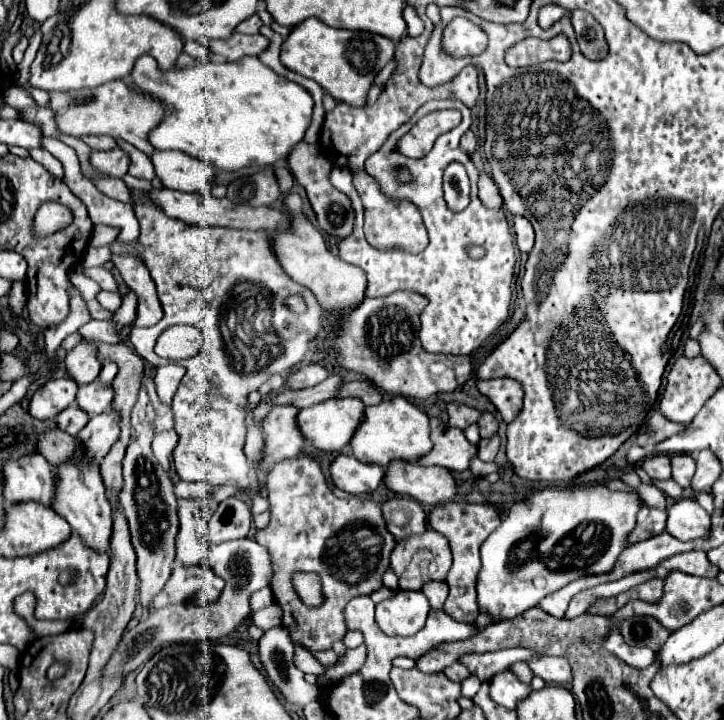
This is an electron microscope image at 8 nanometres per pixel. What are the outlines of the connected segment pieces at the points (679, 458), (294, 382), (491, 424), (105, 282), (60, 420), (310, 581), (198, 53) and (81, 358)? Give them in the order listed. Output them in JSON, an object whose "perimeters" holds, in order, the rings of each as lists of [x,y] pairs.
{"perimeters":[[[[686,453],[670,455],[670,461],[672,461],[672,479],[680,487],[690,487],[690,481],[692,481],[692,475],[694,475],[694,469],[696,469],[694,457],[686,455]]],[[[312,363],[312,365],[302,367],[300,371],[292,373],[292,377],[288,377],[288,387],[290,389],[306,389],[306,387],[322,383],[328,375],[330,375],[330,371],[322,363]]],[[[482,411],[480,419],[478,419],[478,425],[480,425],[480,435],[482,437],[492,437],[498,431],[498,419],[490,411]]],[[[90,267],[90,269],[84,269],[84,273],[90,279],[94,279],[102,289],[116,291],[116,281],[114,281],[114,277],[112,277],[112,273],[108,269],[104,269],[104,267]]],[[[70,405],[68,409],[64,409],[58,417],[56,417],[56,423],[58,423],[58,429],[66,431],[66,433],[72,433],[76,435],[86,423],[88,423],[88,415],[84,415],[84,411],[76,405]]],[[[296,573],[294,575],[294,587],[300,593],[302,601],[310,607],[316,607],[324,601],[322,593],[320,593],[320,579],[314,573]]],[[[184,41],[184,53],[188,53],[190,57],[194,57],[198,61],[210,61],[212,59],[212,51],[198,45],[196,41]]],[[[82,339],[66,355],[66,367],[68,367],[70,377],[78,385],[86,385],[86,383],[94,381],[100,373],[100,367],[102,367],[102,361],[98,359],[98,349],[92,343],[88,343],[86,339]]]]}

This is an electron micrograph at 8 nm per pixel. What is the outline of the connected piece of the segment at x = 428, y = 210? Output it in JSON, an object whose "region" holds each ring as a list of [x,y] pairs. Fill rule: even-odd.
{"region":[[[428,101],[422,105],[404,125],[414,125],[420,117],[424,117],[428,111],[434,109],[458,109],[462,113],[462,123],[454,127],[451,131],[441,135],[435,142],[432,151],[422,157],[422,159],[408,159],[400,153],[394,151],[396,141],[406,134],[405,129],[401,126],[396,129],[386,143],[368,157],[366,161],[366,173],[378,179],[382,185],[384,193],[392,199],[410,199],[412,203],[418,205],[424,225],[428,229],[430,245],[426,251],[418,255],[400,255],[400,253],[386,253],[378,251],[368,241],[364,239],[362,223],[364,223],[364,207],[362,201],[352,185],[352,175],[348,167],[334,167],[330,173],[330,181],[336,189],[346,193],[352,201],[352,207],[356,211],[356,223],[354,231],[350,237],[340,241],[340,257],[346,263],[358,265],[364,269],[368,277],[368,289],[366,297],[382,297],[388,295],[390,291],[398,289],[408,289],[424,295],[428,299],[428,305],[422,313],[422,327],[420,327],[420,341],[426,351],[432,353],[450,353],[450,355],[468,355],[474,349],[482,345],[486,337],[490,337],[508,317],[510,301],[512,301],[512,277],[514,277],[514,265],[516,265],[516,247],[514,247],[514,237],[510,233],[504,209],[488,209],[482,205],[478,199],[478,171],[470,157],[457,149],[457,139],[460,143],[464,131],[468,131],[472,123],[470,109],[460,103],[460,101]],[[458,161],[466,167],[468,177],[472,181],[472,201],[470,201],[470,217],[468,217],[468,207],[460,213],[452,213],[446,207],[444,195],[442,195],[442,173],[444,169],[452,163]],[[404,167],[410,171],[412,179],[406,185],[392,185],[392,175],[396,183],[396,173],[398,169]],[[480,235],[480,237],[476,237]],[[478,245],[484,249],[484,257],[472,259],[466,248],[468,246]]]}

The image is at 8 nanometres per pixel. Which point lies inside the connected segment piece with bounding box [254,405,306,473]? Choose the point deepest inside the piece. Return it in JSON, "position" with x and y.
{"position":[283,440]}

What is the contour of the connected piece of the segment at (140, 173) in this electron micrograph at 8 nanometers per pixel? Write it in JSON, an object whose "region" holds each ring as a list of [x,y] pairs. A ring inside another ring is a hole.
{"region":[[[118,141],[118,145],[120,145],[120,147],[130,155],[130,159],[132,159],[132,163],[130,163],[130,171],[128,171],[132,177],[146,179],[146,181],[152,181],[152,179],[156,177],[156,173],[154,173],[154,165],[152,165],[152,161],[150,161],[148,155],[140,153],[136,147],[132,147],[132,145],[124,143],[124,141]]]}

